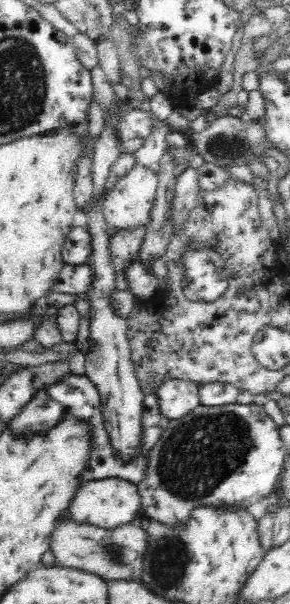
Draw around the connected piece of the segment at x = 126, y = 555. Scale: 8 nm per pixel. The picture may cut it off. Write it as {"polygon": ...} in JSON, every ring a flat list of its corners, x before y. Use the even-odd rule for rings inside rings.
{"polygon":[[67,516,59,520,54,530,51,536,49,558,61,567,82,569,107,582,139,580,142,576,144,556,149,546,149,535,136,522,111,530,97,528,91,524,78,524]]}

